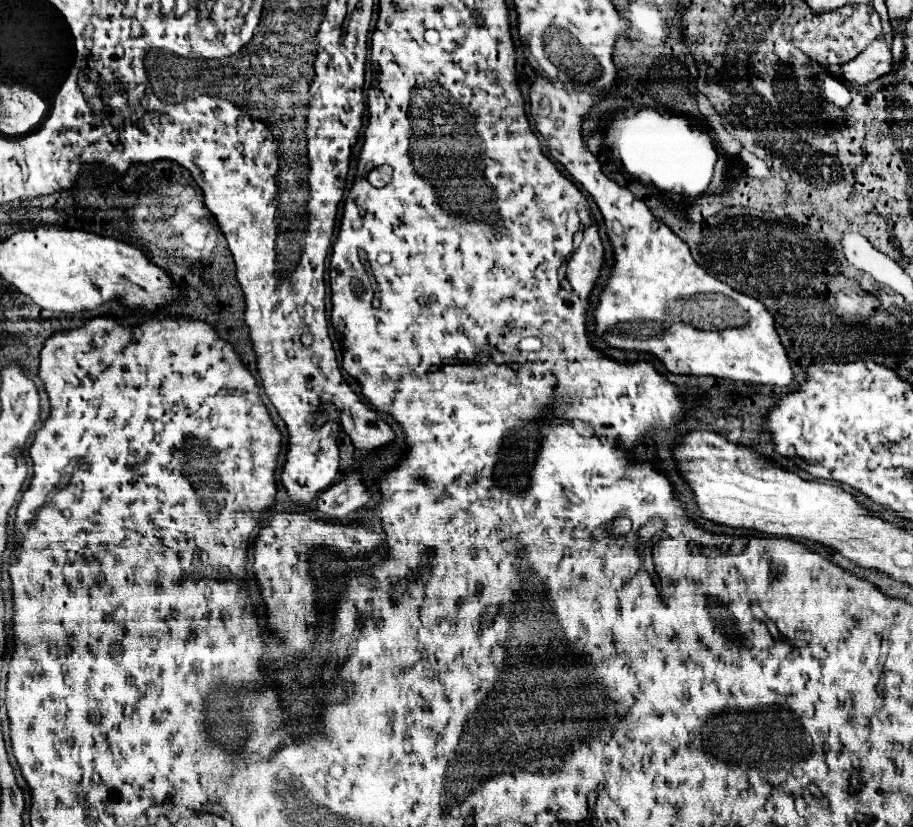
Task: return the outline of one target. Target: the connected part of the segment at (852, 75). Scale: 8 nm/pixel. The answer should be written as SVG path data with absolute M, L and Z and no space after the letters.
M880 35L855 59L842 66L836 66L835 71L831 72L839 78L852 80L856 84L868 84L870 80L876 80L891 70L891 49Z

